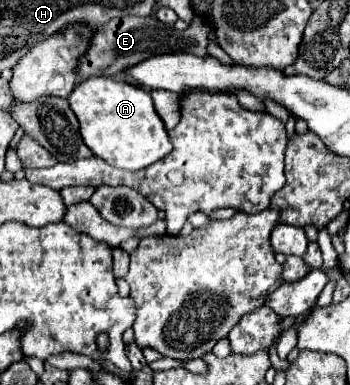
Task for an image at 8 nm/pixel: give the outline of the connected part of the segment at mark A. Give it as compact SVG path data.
M92 77L80 81L68 97L68 105L78 117L80 135L90 151L118 169L144 169L172 151L172 143L158 117L150 93L114 77Z

